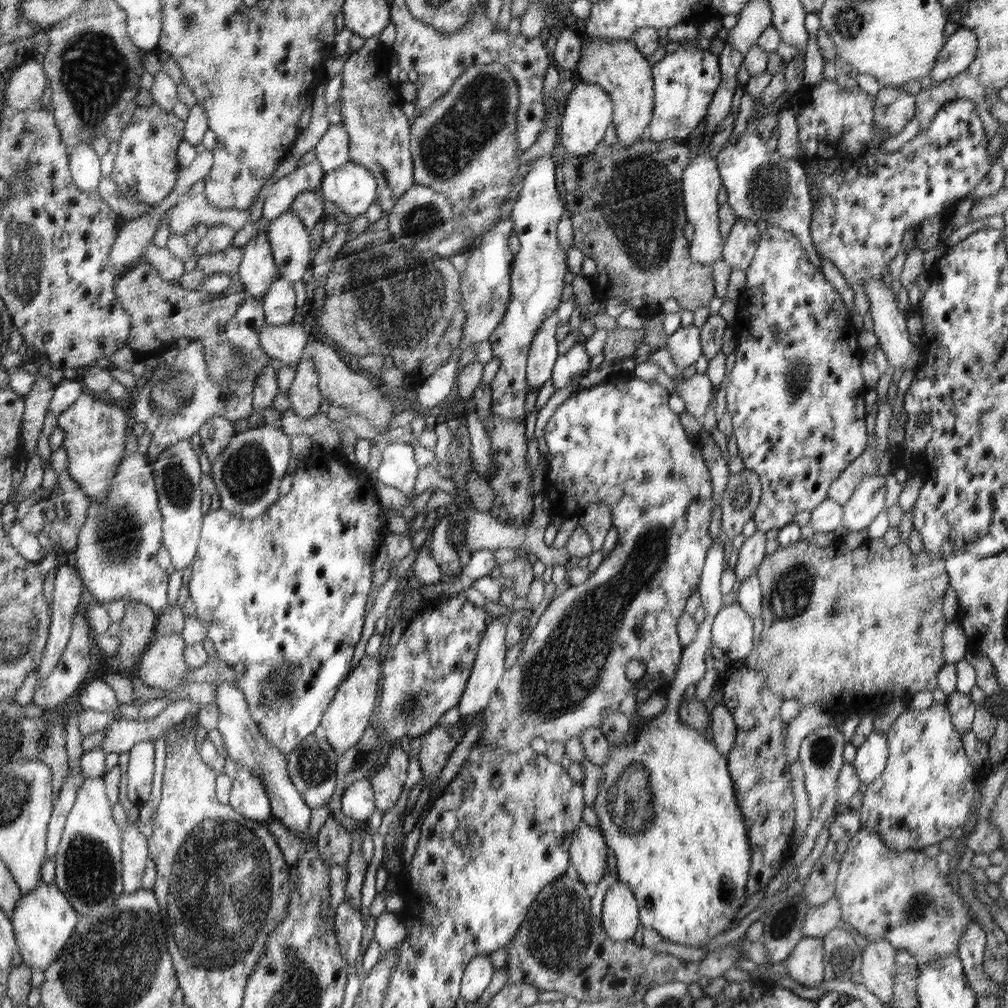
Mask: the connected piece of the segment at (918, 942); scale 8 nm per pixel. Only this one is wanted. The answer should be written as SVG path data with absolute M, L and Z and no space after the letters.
M861 828L854 837L852 837L848 848L844 851L835 881L835 898L840 902L840 905L842 905L842 919L852 925L860 935L864 935L867 941L888 940L888 943L892 944L893 948L900 948L902 951L910 953L913 958L913 964L917 965L932 963L932 961L936 961L936 959L942 959L944 955L958 954L960 936L965 928L967 928L968 922L972 922L973 920L973 916L966 906L964 906L960 895L948 882L948 878L942 877L938 873L934 858L928 857L923 850L902 850L902 852L900 852L899 849L888 848L883 837L880 836L878 832L872 832L872 830L868 828Z

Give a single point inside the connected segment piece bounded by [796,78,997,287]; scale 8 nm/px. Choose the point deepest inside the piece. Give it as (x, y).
(868, 197)

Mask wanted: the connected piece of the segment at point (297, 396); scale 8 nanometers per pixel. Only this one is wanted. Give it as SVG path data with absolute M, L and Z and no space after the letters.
M310 358L295 367L294 381L287 396L291 405L289 408L300 418L310 419L319 413L323 397L318 382L318 370Z

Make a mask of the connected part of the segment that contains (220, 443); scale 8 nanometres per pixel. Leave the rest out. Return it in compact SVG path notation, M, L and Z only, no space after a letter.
M214 416L200 428L199 433L202 438L202 447L208 453L211 462L214 458L221 456L230 439L234 437L236 426L224 416Z

